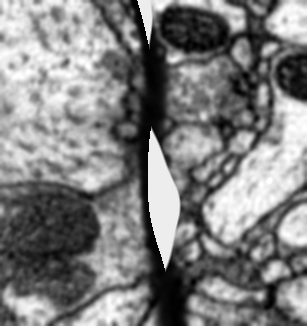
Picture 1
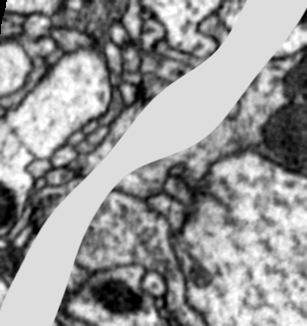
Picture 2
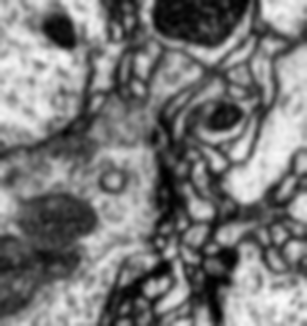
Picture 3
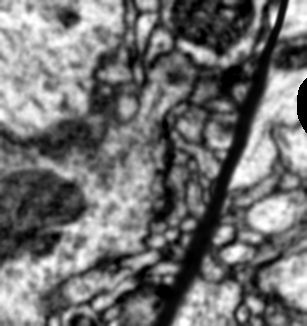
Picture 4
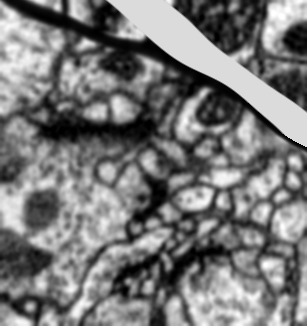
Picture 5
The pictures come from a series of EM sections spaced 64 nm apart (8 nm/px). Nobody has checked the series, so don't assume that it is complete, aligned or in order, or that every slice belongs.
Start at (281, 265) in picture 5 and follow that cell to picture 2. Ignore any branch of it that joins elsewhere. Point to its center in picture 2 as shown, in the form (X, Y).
(35, 25)

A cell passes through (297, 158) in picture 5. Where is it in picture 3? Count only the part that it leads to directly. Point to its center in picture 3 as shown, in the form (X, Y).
(306, 163)

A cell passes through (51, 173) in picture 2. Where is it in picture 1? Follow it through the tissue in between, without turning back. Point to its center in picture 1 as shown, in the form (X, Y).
(245, 120)

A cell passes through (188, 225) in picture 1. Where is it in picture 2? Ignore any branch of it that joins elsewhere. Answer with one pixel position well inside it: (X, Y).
(131, 62)

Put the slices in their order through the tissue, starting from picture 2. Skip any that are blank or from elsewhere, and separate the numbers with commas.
2, 1, 4, 3, 5

